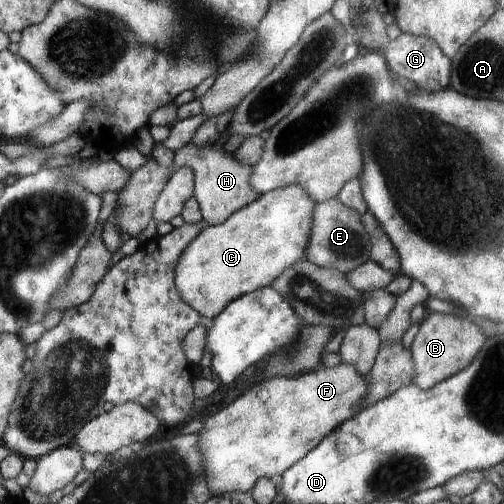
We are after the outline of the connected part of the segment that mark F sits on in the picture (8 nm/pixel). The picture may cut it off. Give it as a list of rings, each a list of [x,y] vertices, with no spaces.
[[[345,363],[335,368],[320,366],[319,369],[291,378],[268,378],[254,383],[240,398],[206,418],[202,430],[197,434],[212,496],[226,492],[251,493],[260,478],[277,480],[282,477],[330,432],[356,416],[362,410],[369,390],[368,379],[356,367]]]

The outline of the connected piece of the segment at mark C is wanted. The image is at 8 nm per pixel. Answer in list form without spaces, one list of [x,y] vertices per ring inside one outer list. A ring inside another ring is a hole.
[[[293,185],[262,194],[257,201],[238,210],[223,224],[206,226],[206,230],[184,250],[176,264],[174,282],[180,298],[198,314],[214,319],[230,302],[254,290],[269,287],[282,272],[308,257],[316,204],[304,187]]]

